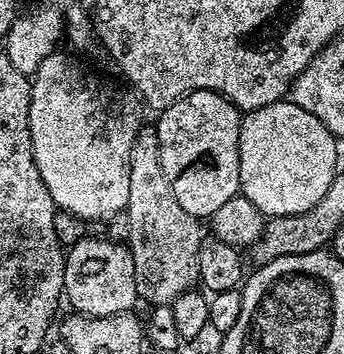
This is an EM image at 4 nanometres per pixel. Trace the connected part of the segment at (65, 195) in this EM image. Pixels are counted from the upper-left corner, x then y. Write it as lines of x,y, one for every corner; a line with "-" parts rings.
64,50
43,58
31,83
29,129
33,157
54,205
60,211
78,216
83,222
101,220
116,212
124,213
131,194
131,150
137,141
137,131
143,126
143,120
133,113
132,102
123,93
108,88
103,81
88,76

